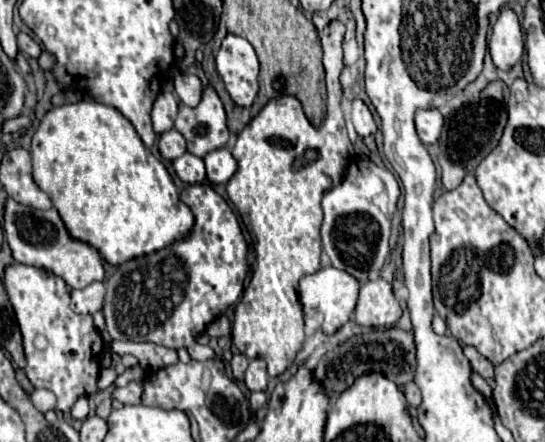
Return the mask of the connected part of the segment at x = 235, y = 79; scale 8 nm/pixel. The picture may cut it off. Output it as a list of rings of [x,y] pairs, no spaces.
[[[228,34],[222,40],[216,66],[230,98],[238,106],[253,104],[258,93],[260,63],[252,44],[242,36]]]

